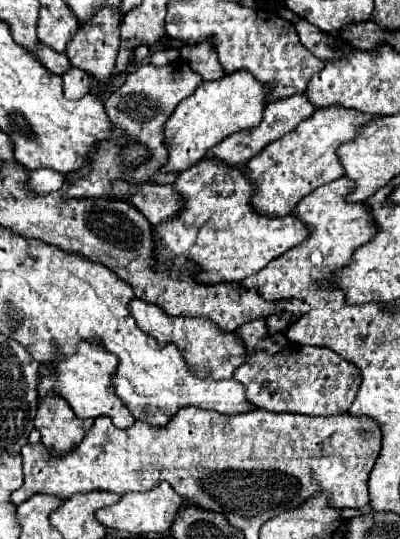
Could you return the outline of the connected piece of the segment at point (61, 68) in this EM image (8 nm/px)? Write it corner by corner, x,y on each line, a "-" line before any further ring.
38,43
38,53
36,53
38,61
48,69
52,71
54,75
62,75
68,67
70,67
70,61
64,53
56,53
52,51
50,47
46,47
44,43

